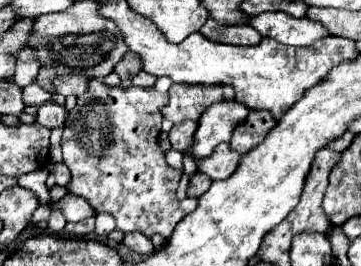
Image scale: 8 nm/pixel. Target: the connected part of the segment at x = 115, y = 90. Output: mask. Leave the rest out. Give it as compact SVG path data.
M91 79L89 89L81 97L77 97L77 105L69 111L65 119L61 151L63 163L71 171L71 183L67 185L67 191L87 199L97 213L111 213L117 221L117 229L121 229L123 233L139 231L147 237L159 233L167 239L173 233L175 225L181 221L181 217L191 213L199 203L197 199L179 201L175 197L175 189L183 171L173 169L165 161L165 153L159 147L159 133L163 121L159 107L163 107L165 101L167 93L159 93L153 87L109 87L103 83L103 79Z

